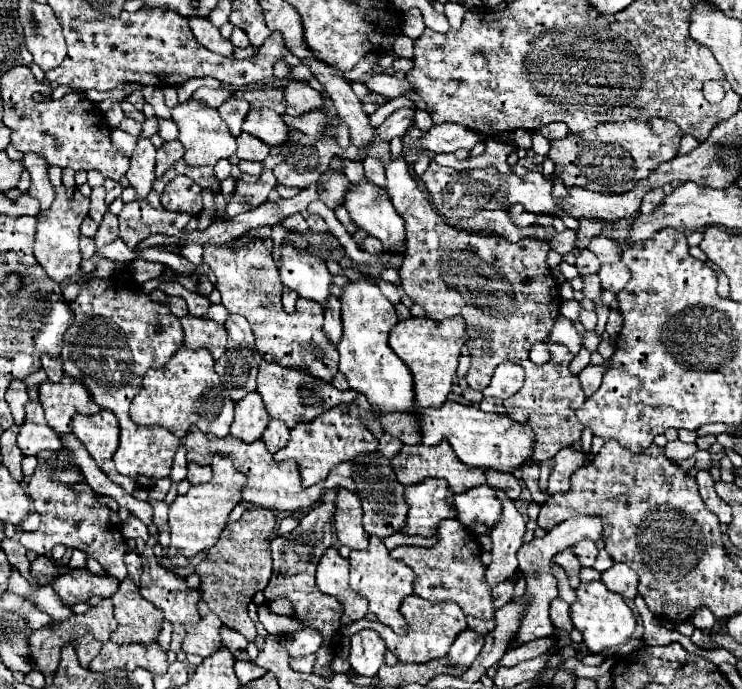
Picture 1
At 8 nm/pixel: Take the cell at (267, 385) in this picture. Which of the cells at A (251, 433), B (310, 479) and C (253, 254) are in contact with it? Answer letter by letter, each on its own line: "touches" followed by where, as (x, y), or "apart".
A: touches (264, 404)
B: touches (318, 415)
C: touches (298, 368)

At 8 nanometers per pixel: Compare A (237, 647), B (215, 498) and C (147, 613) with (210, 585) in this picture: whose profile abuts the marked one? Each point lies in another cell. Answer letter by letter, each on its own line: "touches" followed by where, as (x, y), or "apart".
A: touches (237, 631)
B: touches (218, 537)
C: apart

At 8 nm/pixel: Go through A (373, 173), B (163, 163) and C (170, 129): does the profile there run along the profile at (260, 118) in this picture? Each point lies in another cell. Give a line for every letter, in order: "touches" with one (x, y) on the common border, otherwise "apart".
A: apart
B: apart
C: apart

